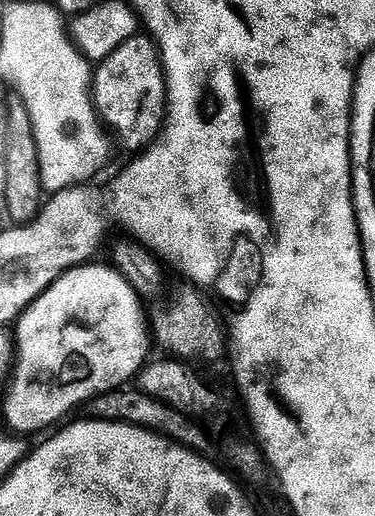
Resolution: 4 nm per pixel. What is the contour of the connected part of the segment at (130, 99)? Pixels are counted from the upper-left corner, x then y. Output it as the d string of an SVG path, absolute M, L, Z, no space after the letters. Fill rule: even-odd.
M137 36L131 38L126 40L126 44L122 44L122 48L110 52L110 56L106 56L106 60L95 67L90 97L99 121L109 131L112 129L116 133L117 140L126 149L140 152L157 141L166 117L166 87L158 50L151 37Z

